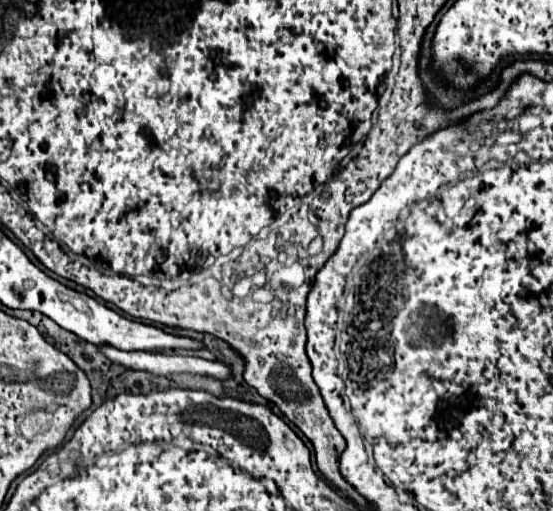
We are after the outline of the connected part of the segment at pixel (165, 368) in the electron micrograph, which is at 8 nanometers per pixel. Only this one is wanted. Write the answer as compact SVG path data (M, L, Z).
M100 348L106 358L116 364L122 364L130 370L144 370L152 374L172 374L172 372L192 372L192 374L208 374L218 380L230 376L230 368L218 360L202 360L190 356L168 356L154 352L120 352L116 348Z

